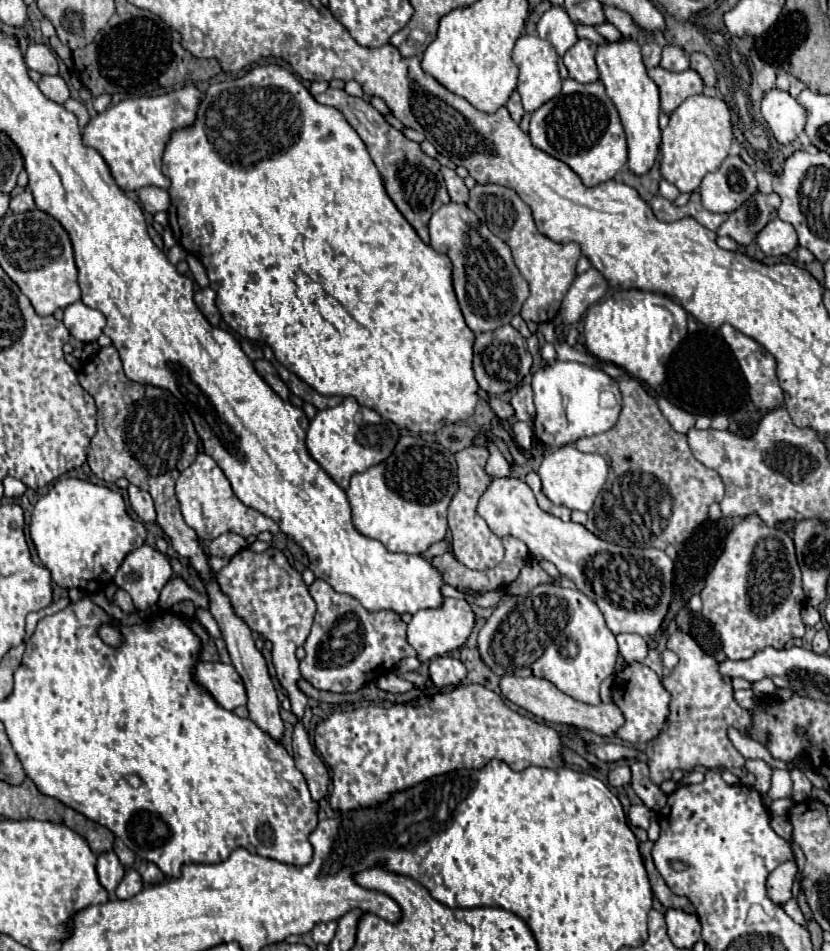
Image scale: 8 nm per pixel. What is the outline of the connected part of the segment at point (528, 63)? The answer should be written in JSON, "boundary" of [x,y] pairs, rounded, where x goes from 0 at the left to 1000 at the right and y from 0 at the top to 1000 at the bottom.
{"boundary":[[[629,37],[619,47],[617,62],[627,73],[624,98],[629,102],[629,110],[636,119],[646,117],[651,110],[655,110],[658,106],[663,106],[665,102],[670,102],[675,98],[677,85],[672,79],[672,58],[660,43],[651,41],[648,37]]]}

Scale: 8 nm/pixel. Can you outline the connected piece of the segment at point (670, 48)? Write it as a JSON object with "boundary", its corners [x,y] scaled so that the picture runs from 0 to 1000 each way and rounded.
{"boundary":[[[800,47],[798,54],[798,64],[795,64],[798,73],[812,75],[812,77],[822,77],[829,73],[829,62],[824,58],[824,54],[814,47]]]}

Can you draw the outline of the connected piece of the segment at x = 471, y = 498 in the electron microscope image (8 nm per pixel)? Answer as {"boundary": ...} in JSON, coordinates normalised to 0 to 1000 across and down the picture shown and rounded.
{"boundary":[[[569,468],[564,472],[552,474],[547,481],[552,485],[552,518],[547,521],[547,525],[540,533],[540,556],[545,563],[545,581],[552,590],[569,599],[598,596],[607,586],[605,569],[600,563],[595,563],[590,558],[586,548],[573,539],[576,525],[581,523],[581,518],[588,514],[588,510],[595,504],[593,499],[588,499],[583,495],[583,489],[590,481],[590,474],[586,470]]]}

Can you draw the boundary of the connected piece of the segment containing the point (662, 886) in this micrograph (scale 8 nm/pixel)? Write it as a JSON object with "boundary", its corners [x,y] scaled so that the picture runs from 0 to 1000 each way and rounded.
{"boundary":[[[786,884],[771,886],[771,899],[773,899],[773,903],[776,903],[776,910],[778,910],[778,916],[781,916],[781,922],[783,922],[783,931],[786,931],[788,943],[790,943],[802,956],[822,956],[822,958],[827,958],[827,960],[836,960],[836,952],[834,952],[829,945],[817,943],[817,941],[812,941],[812,939],[805,935],[805,931],[800,928],[800,924],[795,922],[795,918],[793,918],[790,912],[788,912],[783,893],[786,893]]]}

